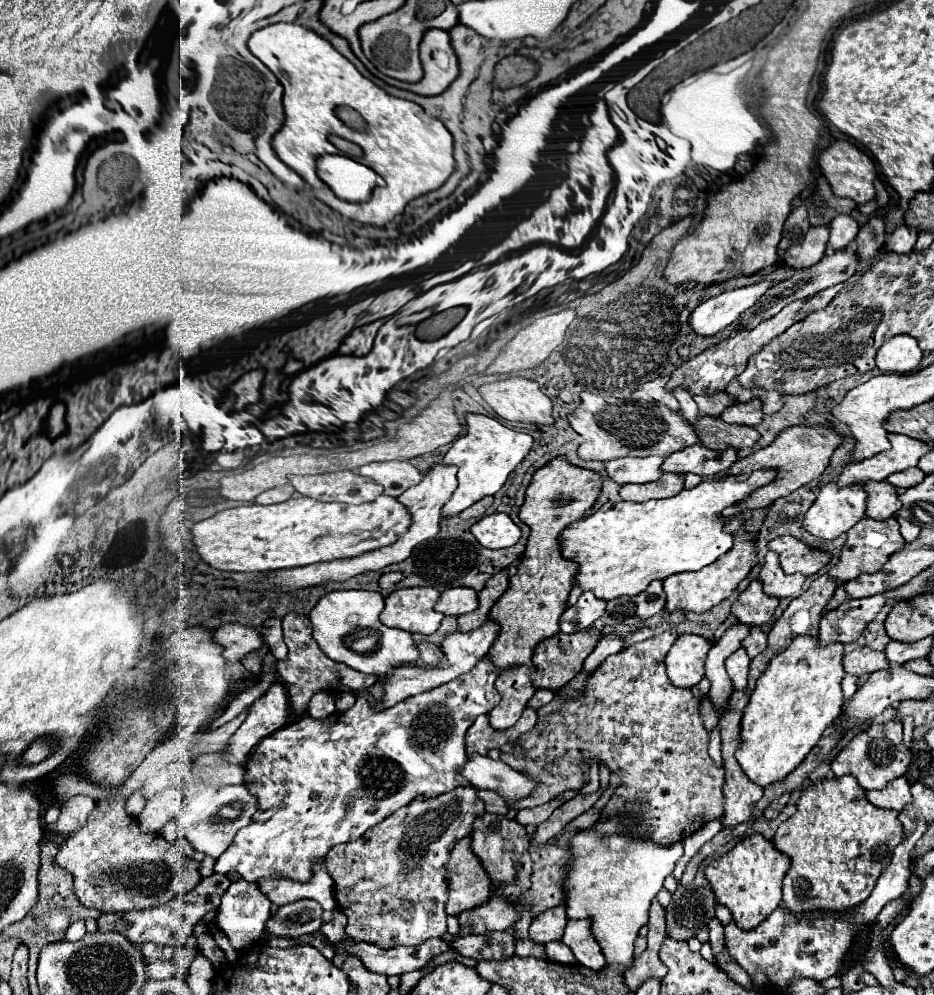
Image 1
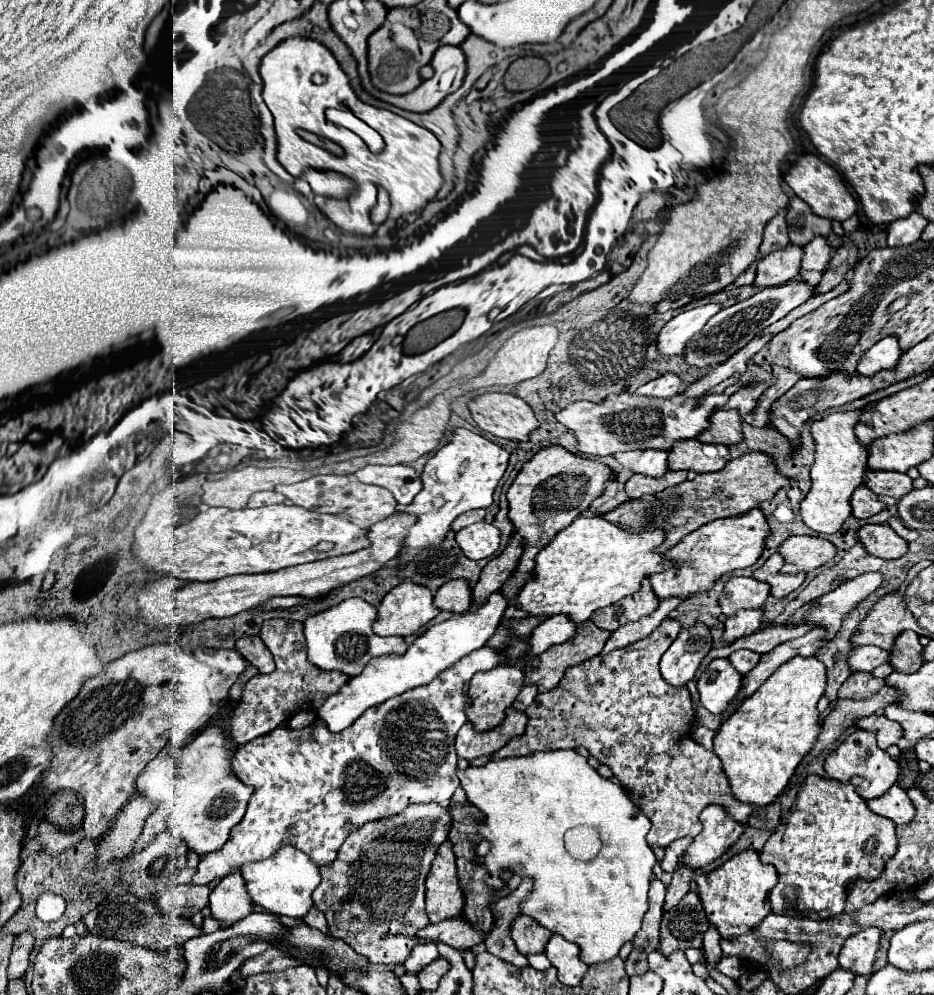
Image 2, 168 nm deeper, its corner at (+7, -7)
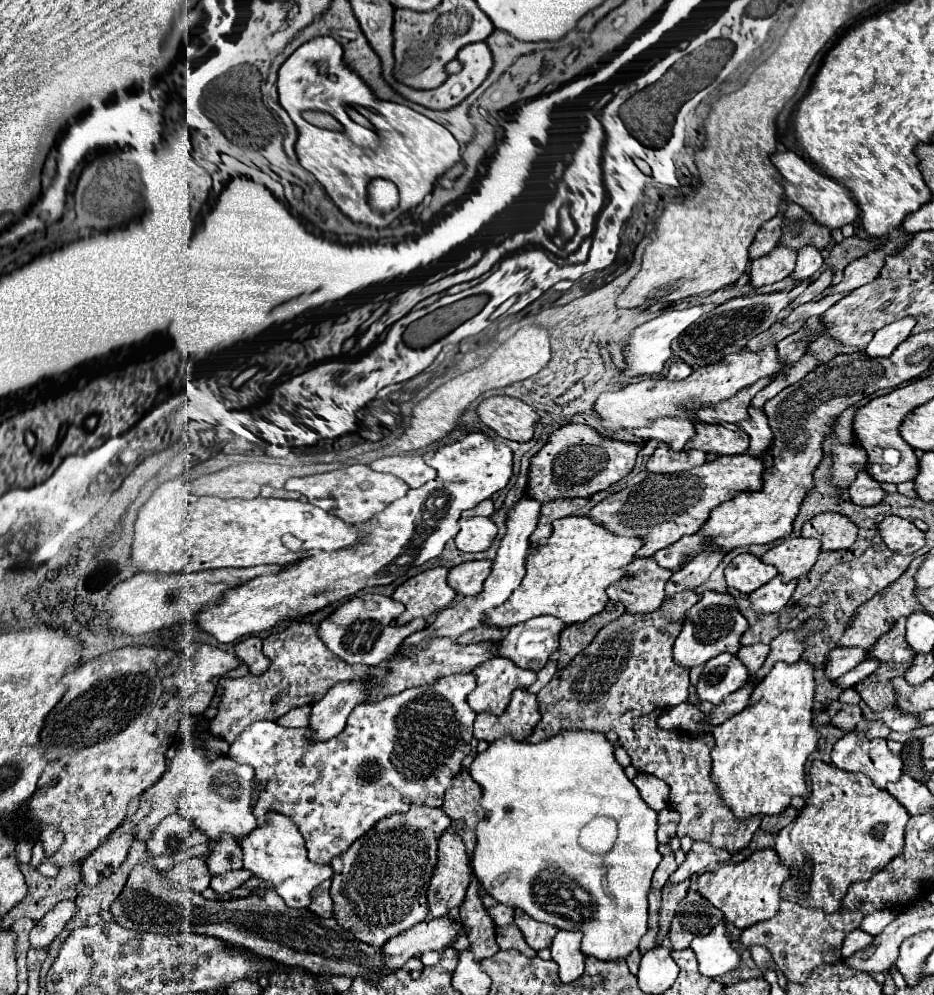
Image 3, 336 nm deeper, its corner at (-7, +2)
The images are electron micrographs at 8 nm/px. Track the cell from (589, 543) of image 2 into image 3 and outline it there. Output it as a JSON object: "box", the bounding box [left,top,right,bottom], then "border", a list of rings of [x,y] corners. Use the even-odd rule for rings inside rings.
{"box":[484,517,642,629],"border":[[[564,517],[556,519],[552,535],[536,541],[536,545],[528,549],[524,581],[504,605],[484,615],[486,625],[510,629],[540,615],[552,615],[566,625],[588,621],[606,605],[608,585],[618,581],[624,575],[624,565],[636,559],[634,553],[642,547],[642,539],[608,533],[602,525],[588,521],[588,517]]]}

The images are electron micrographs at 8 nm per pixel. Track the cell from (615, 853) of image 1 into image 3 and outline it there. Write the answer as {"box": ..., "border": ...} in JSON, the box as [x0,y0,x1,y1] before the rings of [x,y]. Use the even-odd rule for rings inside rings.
{"box":[470,729,662,961],"border":[[[570,729],[570,731],[564,731],[564,733],[558,733],[556,737],[550,737],[546,741],[540,741],[540,743],[528,743],[528,741],[518,741],[514,737],[500,737],[498,741],[494,741],[484,753],[478,753],[476,759],[472,761],[470,765],[470,775],[474,777],[476,783],[480,783],[482,787],[482,799],[480,799],[480,805],[484,807],[486,815],[482,819],[482,823],[478,823],[476,827],[476,847],[474,847],[474,853],[472,853],[472,859],[470,859],[470,867],[472,867],[472,875],[482,883],[482,889],[494,897],[498,903],[504,903],[504,905],[510,905],[510,907],[518,907],[522,909],[524,913],[528,913],[532,919],[536,921],[542,921],[542,923],[550,923],[550,925],[556,925],[558,929],[566,929],[566,931],[582,931],[582,947],[580,951],[586,955],[586,957],[596,957],[600,961],[618,961],[618,959],[626,959],[634,949],[638,949],[638,943],[640,939],[644,937],[644,933],[648,931],[646,923],[648,923],[648,889],[650,889],[650,881],[652,881],[652,875],[658,867],[658,863],[662,861],[662,855],[658,853],[658,841],[656,841],[656,811],[652,811],[644,799],[640,797],[638,789],[634,787],[634,783],[626,777],[624,769],[618,765],[616,757],[614,757],[614,747],[612,743],[606,739],[604,733],[598,733],[598,731],[588,731],[588,729]],[[596,815],[606,815],[606,817],[612,817],[616,823],[618,823],[618,839],[612,847],[612,857],[598,857],[598,855],[592,855],[588,853],[586,849],[580,847],[578,843],[578,833],[580,829]],[[564,877],[566,879],[572,879],[576,883],[594,883],[594,929],[590,925],[590,917],[584,919],[580,917],[582,921],[572,921],[572,917],[566,915],[566,901],[562,901],[558,897],[558,889],[564,885]]]}

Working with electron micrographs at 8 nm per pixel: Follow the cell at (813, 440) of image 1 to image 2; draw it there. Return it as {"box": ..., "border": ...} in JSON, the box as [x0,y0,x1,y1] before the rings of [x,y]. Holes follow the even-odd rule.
{"box":[604,452,792,550],"border":[[[764,452],[756,454],[744,454],[736,460],[730,460],[720,472],[700,474],[694,480],[686,480],[678,486],[672,486],[660,494],[654,496],[642,496],[638,500],[628,500],[626,504],[618,506],[616,510],[604,514],[604,518],[612,522],[622,522],[628,530],[666,530],[666,542],[662,550],[676,546],[686,534],[698,530],[706,522],[718,520],[718,518],[732,518],[746,514],[752,508],[758,508],[764,500],[772,500],[776,492],[784,486],[788,486],[792,480],[778,472],[774,458]]]}

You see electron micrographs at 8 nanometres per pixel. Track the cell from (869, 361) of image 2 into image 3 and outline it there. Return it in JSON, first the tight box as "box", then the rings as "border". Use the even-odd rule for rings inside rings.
{"box":[866,317,916,357],"border":[[[904,317],[904,319],[898,319],[894,323],[878,329],[874,333],[872,341],[868,343],[866,353],[870,357],[888,357],[896,349],[896,345],[900,345],[900,341],[904,341],[912,335],[914,325],[916,325],[914,317]]]}

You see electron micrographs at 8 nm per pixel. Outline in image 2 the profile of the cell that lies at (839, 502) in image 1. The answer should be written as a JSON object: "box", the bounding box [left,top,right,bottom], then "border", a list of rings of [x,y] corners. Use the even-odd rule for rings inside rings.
{"box":[800,408,868,534],"border":[[[866,408],[828,414],[816,420],[810,428],[816,442],[816,462],[810,468],[812,488],[808,496],[800,502],[800,514],[804,524],[818,534],[836,534],[846,522],[846,518],[850,518],[852,514],[850,498],[854,490],[864,482],[864,470],[868,460],[868,448],[854,434],[854,428],[864,412]]]}

